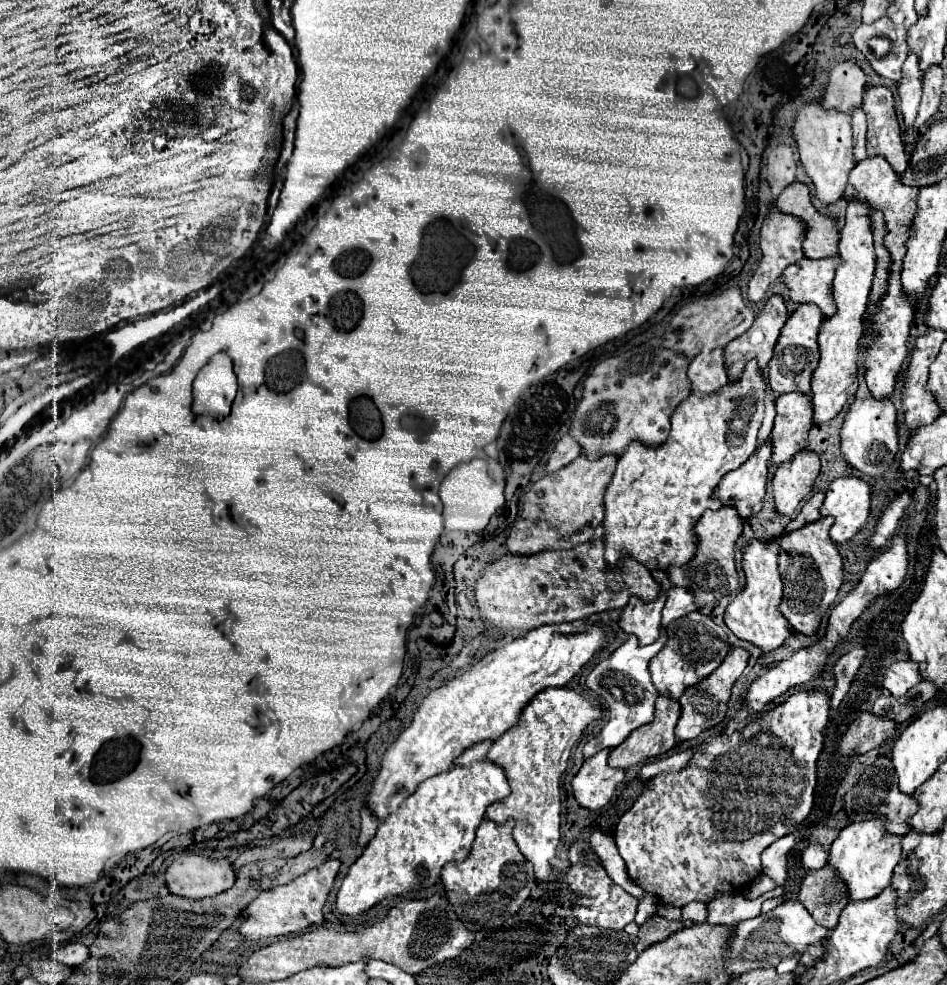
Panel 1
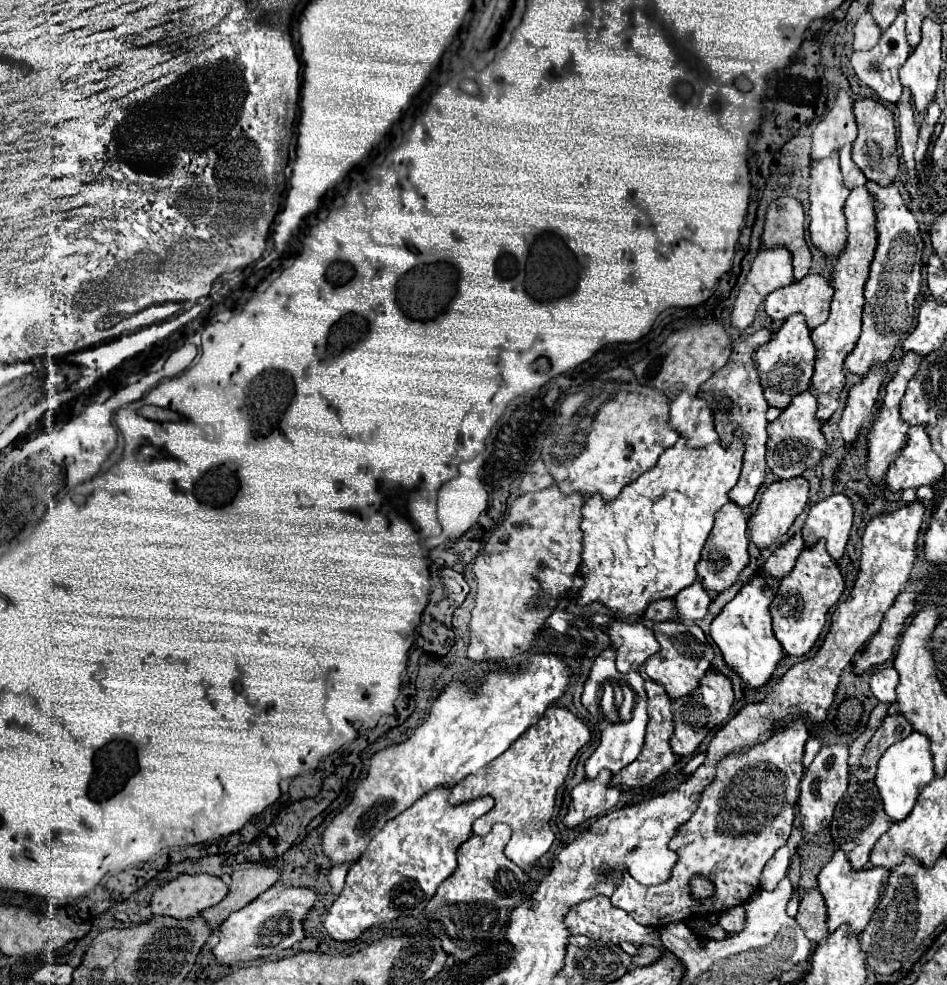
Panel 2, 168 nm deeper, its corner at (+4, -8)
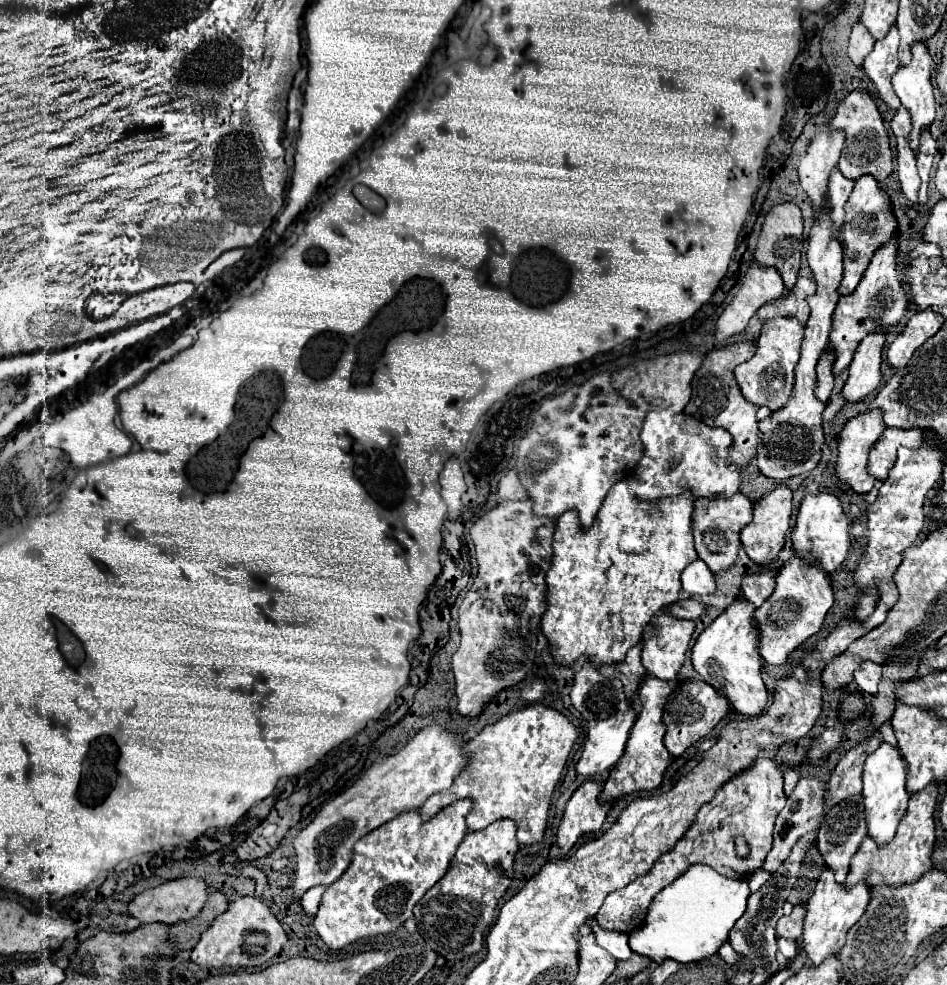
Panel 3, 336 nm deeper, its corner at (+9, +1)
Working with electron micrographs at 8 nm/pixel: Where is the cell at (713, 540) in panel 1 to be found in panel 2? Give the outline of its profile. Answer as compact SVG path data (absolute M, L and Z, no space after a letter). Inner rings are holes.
M733 501L723 505L723 509L719 509L715 517L715 525L709 533L709 539L701 553L701 561L697 565L697 575L711 595L717 595L725 591L727 587L731 587L737 581L741 569L749 563L747 521L749 521L749 515L743 509L739 509L739 505L735 505Z

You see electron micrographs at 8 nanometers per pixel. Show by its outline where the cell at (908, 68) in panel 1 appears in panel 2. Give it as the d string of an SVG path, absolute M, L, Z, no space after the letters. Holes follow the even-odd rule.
M903 89L903 95L897 103L897 109L899 109L899 141L901 141L901 149L903 149L903 159L905 159L909 177L913 179L915 177L915 159L913 159L913 155L915 155L919 127L915 123L915 113L911 109L909 97L911 97L911 93L907 89Z

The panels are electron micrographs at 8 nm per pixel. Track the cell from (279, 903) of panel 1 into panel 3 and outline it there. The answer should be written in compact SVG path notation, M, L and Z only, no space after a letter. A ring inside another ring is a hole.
M244 896L230 902L228 910L220 914L212 926L202 934L200 942L192 948L190 960L200 966L234 966L234 968L258 968L268 964L286 944L288 936L280 924L280 920L272 914L272 900Z

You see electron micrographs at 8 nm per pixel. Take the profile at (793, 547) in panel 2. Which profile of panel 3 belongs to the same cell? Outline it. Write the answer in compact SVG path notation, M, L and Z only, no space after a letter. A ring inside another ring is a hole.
M766 568L756 574L748 574L742 580L742 596L750 600L754 606L762 606L762 602L774 592L778 570Z

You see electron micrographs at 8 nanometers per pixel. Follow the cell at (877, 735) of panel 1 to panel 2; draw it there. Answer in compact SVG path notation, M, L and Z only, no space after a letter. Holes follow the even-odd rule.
M847 745L821 747L821 751L813 759L811 767L805 771L803 781L799 783L799 807L795 811L795 823L803 829L803 833L821 833L829 827L835 805L841 801L841 797L849 785L847 757L849 757Z

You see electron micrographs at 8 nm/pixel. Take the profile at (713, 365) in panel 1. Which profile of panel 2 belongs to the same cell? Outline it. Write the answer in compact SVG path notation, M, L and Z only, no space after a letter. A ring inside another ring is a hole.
M687 393L679 395L671 403L669 415L673 417L671 427L687 441L687 447L701 449L719 441L719 435L711 421L711 409L707 401L699 399L697 395L695 397L689 397Z

